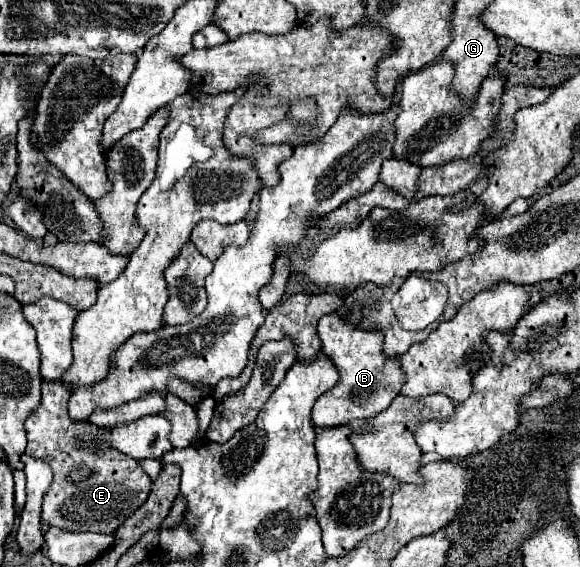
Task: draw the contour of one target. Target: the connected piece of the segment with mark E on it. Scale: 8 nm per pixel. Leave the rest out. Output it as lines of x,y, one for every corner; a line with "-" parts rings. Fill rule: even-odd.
43,382
41,394
43,394
43,398
41,398
39,408
35,412
31,412
25,422
27,440
29,440
25,454
47,462
53,470
53,486
47,490
47,494
43,498
43,522
47,526
57,526
67,532
99,532
99,534
115,532
137,508
141,508
145,504
145,500
151,492
149,476
141,470
141,466
133,458
101,444
99,442
99,434
101,434
99,426
95,426
91,422
69,420
67,400
69,400
71,392
67,386
63,386
63,382
51,382
51,384
-
81,440
87,440
87,446
81,446
-
73,468
87,468
91,474
89,474
89,478
85,478
81,482
73,482
71,480

